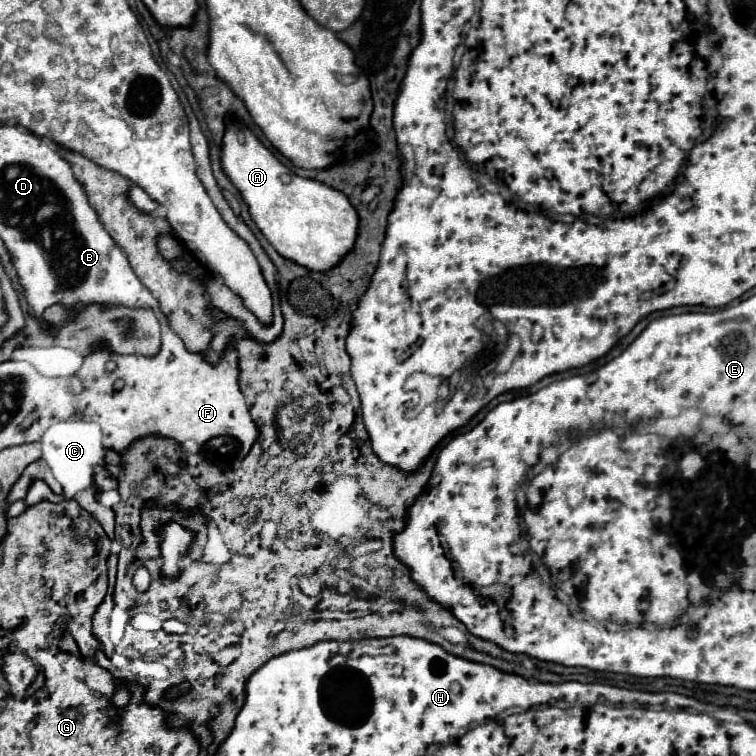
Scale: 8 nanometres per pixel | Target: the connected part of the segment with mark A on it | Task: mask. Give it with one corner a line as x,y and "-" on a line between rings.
233,123
227,125
223,137
221,163
223,163
223,171
233,181
233,185
241,191
245,203
249,205
249,213
255,225
275,247
275,251
285,259
291,259
297,265
303,265
311,271
329,271
329,267
337,267
337,263
341,263
341,255
345,255
345,251
353,247
353,239
357,239
357,211
353,211
349,199
345,199
345,195
341,195
341,191
337,189
331,189
319,181
303,179
297,175
291,175
291,181
283,183
281,175
291,171
281,161
277,161
273,153
247,127
233,125

